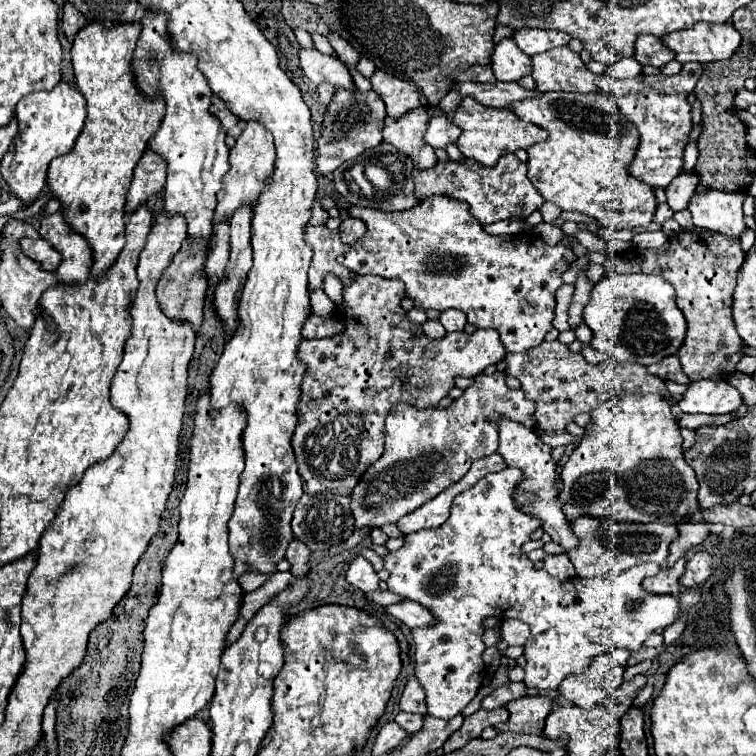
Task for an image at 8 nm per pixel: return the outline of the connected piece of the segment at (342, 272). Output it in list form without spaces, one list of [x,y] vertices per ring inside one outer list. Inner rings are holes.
[[[309,226],[305,232],[305,240],[315,250],[309,268],[309,288],[321,288],[327,272],[337,274],[343,284],[353,282],[353,272],[337,262],[337,256],[349,250],[349,246],[341,242],[337,230],[329,230],[327,226]]]

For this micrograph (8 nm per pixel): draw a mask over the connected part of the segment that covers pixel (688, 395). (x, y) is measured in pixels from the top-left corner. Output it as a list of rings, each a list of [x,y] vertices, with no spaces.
[[[725,380],[691,382],[677,408],[685,414],[727,414],[741,406],[741,394]]]

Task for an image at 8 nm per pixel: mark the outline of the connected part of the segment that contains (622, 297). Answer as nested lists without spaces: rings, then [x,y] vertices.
[[[619,274],[601,278],[591,300],[583,308],[583,322],[593,330],[591,346],[621,362],[657,364],[665,356],[677,354],[685,340],[687,322],[675,304],[675,288],[661,276]]]

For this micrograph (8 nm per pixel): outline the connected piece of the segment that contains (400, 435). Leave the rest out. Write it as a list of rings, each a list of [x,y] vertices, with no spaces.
[[[495,372],[491,376],[479,374],[473,378],[473,384],[463,392],[461,398],[453,400],[449,408],[417,408],[407,402],[395,404],[391,414],[385,418],[385,452],[371,464],[361,476],[359,484],[351,494],[351,512],[355,516],[355,528],[379,528],[383,524],[395,524],[405,514],[423,506],[427,500],[441,494],[445,488],[461,480],[471,464],[483,456],[491,456],[497,450],[497,420],[509,418],[525,428],[535,428],[533,420],[535,404],[525,398],[521,390],[513,390],[505,384],[505,374]]]

